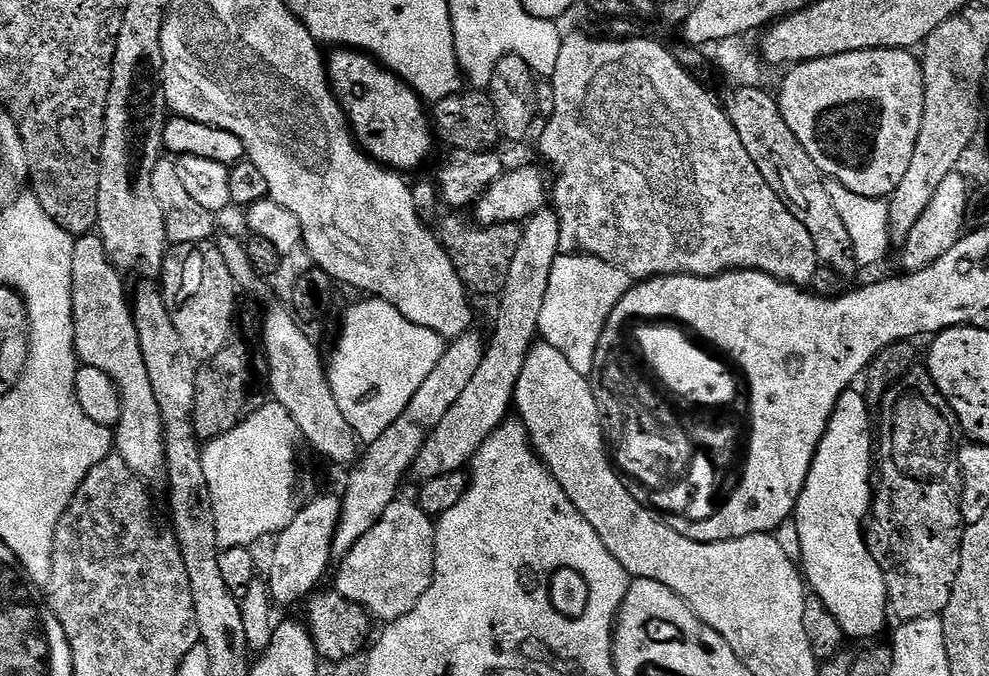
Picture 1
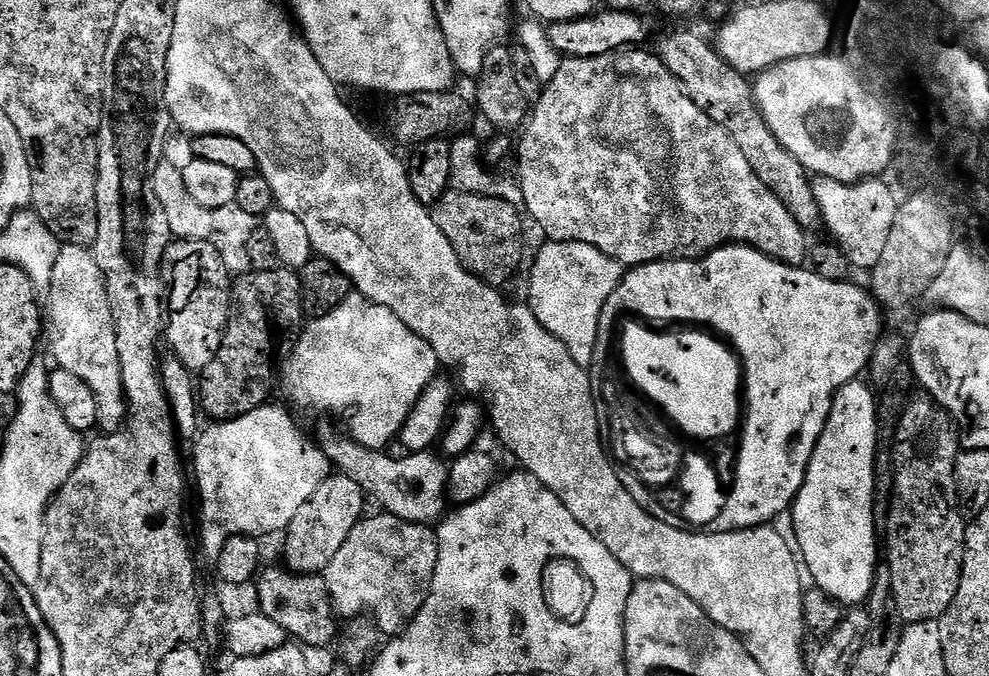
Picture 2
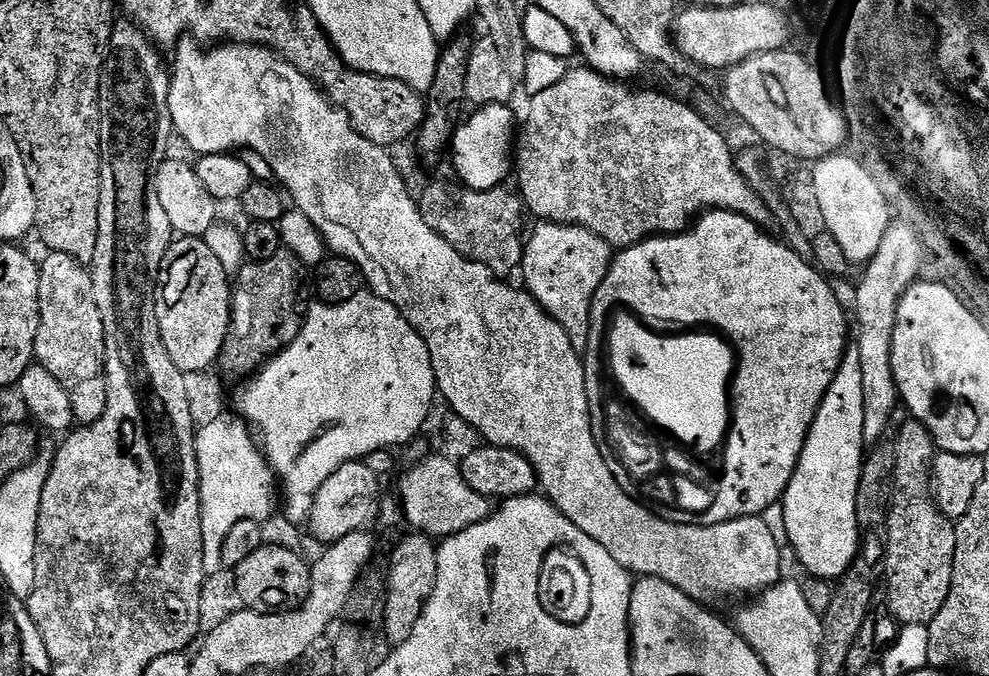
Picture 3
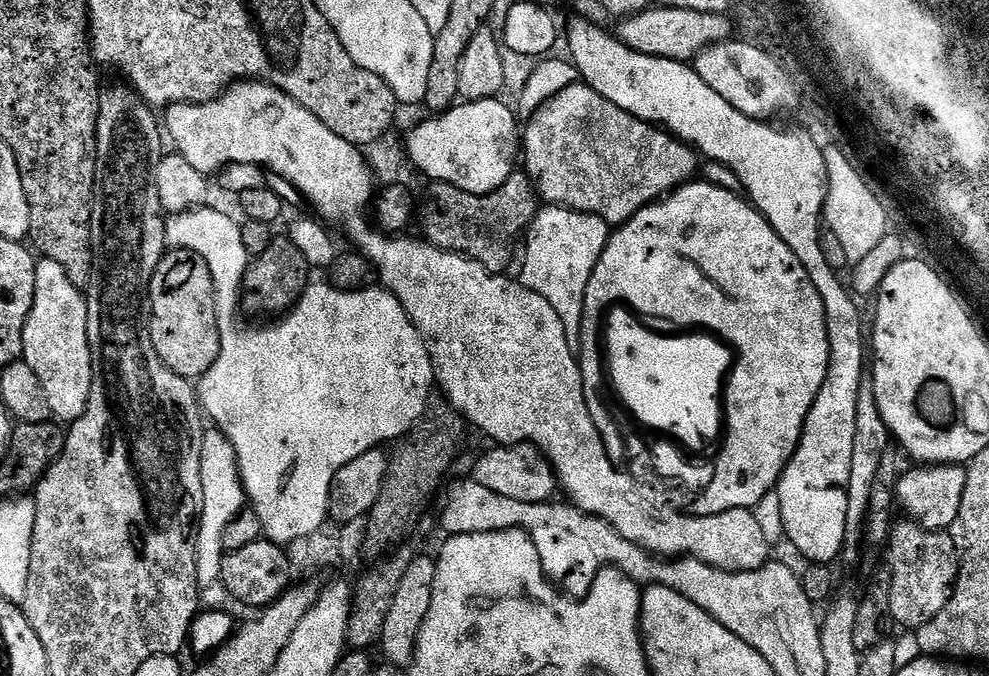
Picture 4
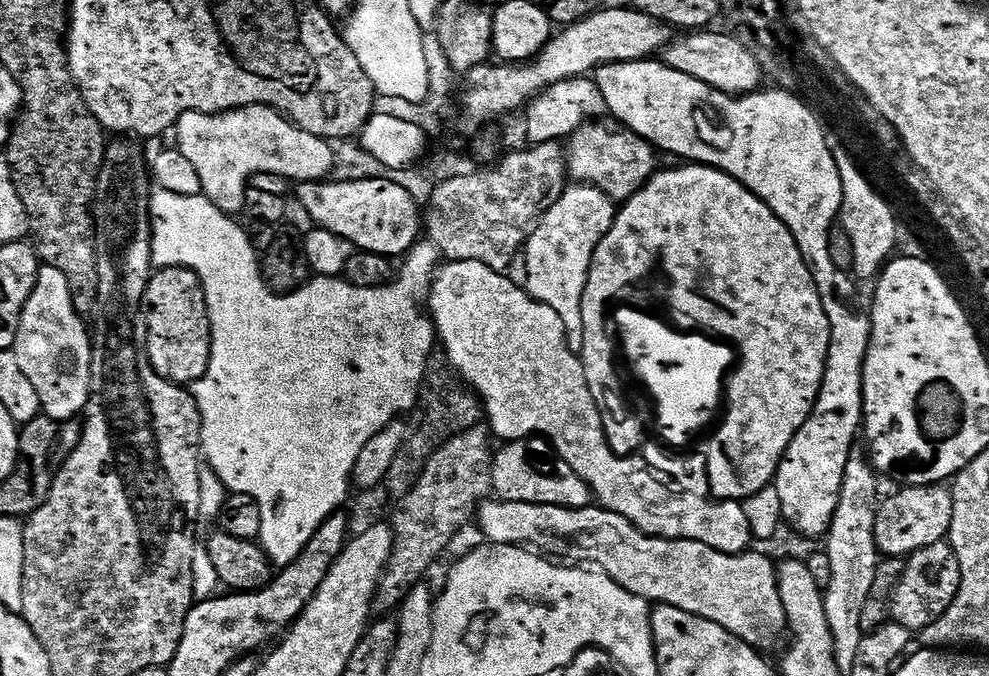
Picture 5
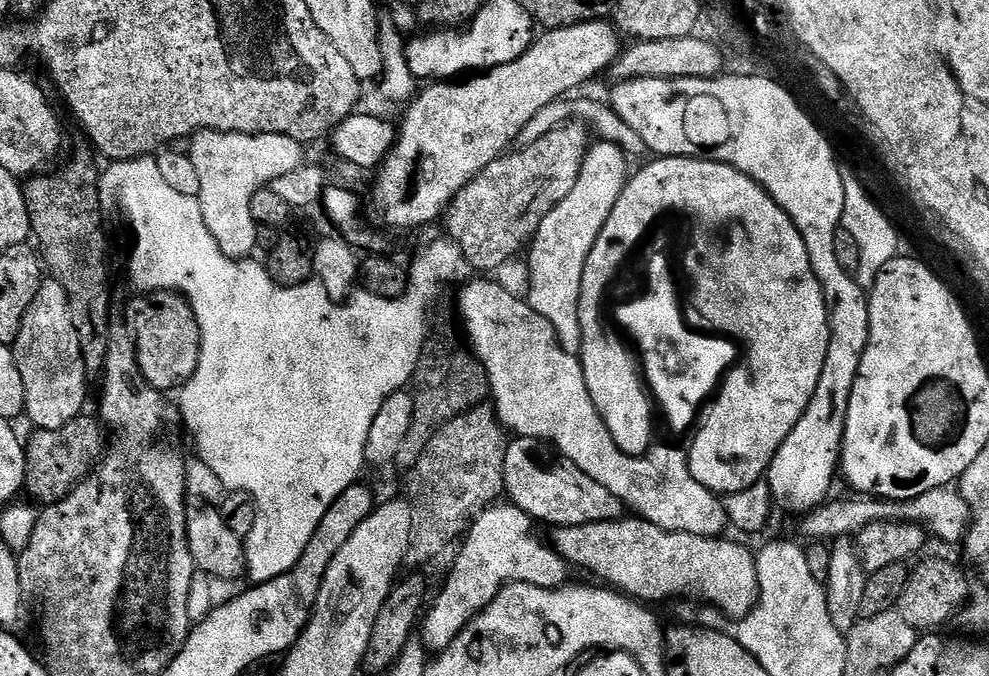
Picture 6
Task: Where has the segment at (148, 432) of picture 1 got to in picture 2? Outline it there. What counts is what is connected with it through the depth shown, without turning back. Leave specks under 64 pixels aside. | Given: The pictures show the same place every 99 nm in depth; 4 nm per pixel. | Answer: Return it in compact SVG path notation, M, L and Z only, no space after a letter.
M64 244L58 254L58 262L54 264L52 286L47 291L46 314L52 318L52 356L59 367L82 378L96 395L100 406L96 419L99 431L107 434L119 432L129 419L128 401L124 394L122 366L118 354L118 338L114 326L114 314L110 310L110 298L106 290L106 282L102 270L96 261L96 253L91 247L83 244Z

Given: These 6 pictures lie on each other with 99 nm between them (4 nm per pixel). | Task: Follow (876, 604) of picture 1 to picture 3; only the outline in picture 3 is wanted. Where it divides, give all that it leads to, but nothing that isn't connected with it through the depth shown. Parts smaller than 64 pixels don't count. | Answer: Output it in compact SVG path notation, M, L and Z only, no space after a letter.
M848 350L844 353L844 361L841 362L840 368L834 374L834 382L830 382L830 390L822 398L818 414L810 426L806 446L798 458L798 466L790 478L782 501L788 544L796 551L796 556L809 577L829 582L839 581L860 554L860 527L856 503L865 455L862 373L858 353L855 350Z

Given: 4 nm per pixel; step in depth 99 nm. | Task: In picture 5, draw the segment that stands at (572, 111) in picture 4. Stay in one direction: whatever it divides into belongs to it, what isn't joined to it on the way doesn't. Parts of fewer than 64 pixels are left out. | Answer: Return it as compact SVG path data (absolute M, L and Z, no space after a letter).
M589 122L566 140L566 172L573 181L602 190L613 202L629 200L658 171L657 149L619 123Z

